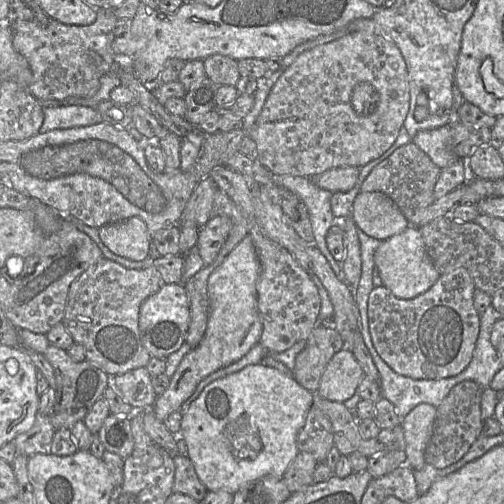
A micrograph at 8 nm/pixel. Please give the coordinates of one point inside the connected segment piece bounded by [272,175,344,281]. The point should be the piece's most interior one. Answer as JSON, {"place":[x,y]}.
{"place":[317,200]}

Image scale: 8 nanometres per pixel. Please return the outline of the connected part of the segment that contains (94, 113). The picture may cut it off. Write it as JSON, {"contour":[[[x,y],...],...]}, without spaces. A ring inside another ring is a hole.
{"contour":[[[82,105],[46,106],[44,107],[44,121],[39,132],[89,126],[99,122],[102,122],[102,117],[94,107]]]}

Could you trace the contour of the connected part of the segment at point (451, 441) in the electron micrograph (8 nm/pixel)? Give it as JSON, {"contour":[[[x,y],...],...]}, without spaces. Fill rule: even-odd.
{"contour":[[[466,380],[455,385],[441,405],[437,407],[431,438],[425,450],[425,462],[435,468],[444,469],[469,451],[482,433],[481,398],[484,389],[474,381]]]}

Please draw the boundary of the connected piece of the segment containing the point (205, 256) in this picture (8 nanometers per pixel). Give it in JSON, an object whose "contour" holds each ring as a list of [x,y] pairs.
{"contour":[[[212,215],[200,229],[196,245],[205,265],[214,261],[228,237],[231,226],[231,220],[227,216]]]}

